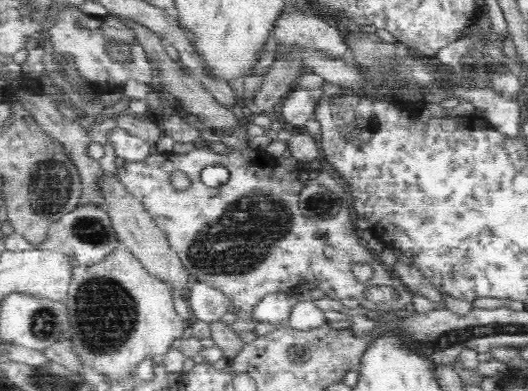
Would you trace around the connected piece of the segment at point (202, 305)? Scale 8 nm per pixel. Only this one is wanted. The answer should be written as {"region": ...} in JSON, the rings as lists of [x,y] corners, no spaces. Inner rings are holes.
{"region":[[[193,280],[185,296],[189,297],[192,315],[198,321],[211,322],[221,320],[232,301],[219,289]]]}

